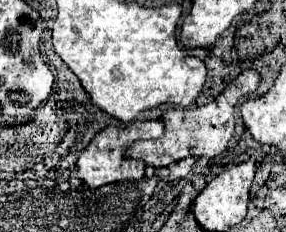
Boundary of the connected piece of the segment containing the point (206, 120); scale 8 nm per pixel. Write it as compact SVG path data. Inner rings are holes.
M254 69L242 71L234 81L228 83L228 87L210 103L198 105L194 109L168 109L162 115L164 133L154 141L134 141L130 145L130 157L142 159L146 165L152 167L166 167L170 163L176 163L186 157L216 157L220 155L234 131L234 107L238 101L246 95L252 95L258 87L260 75Z

